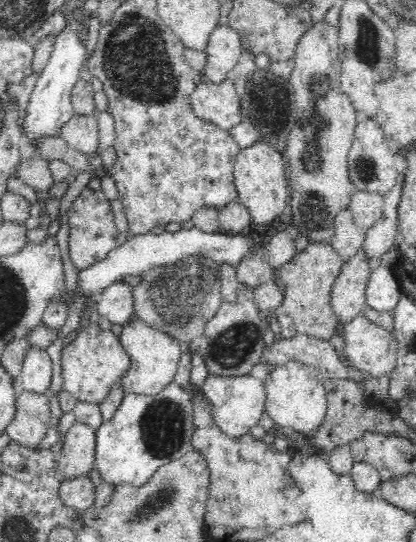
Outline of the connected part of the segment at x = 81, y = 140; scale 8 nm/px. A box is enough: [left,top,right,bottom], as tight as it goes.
[59,115,99,153]

